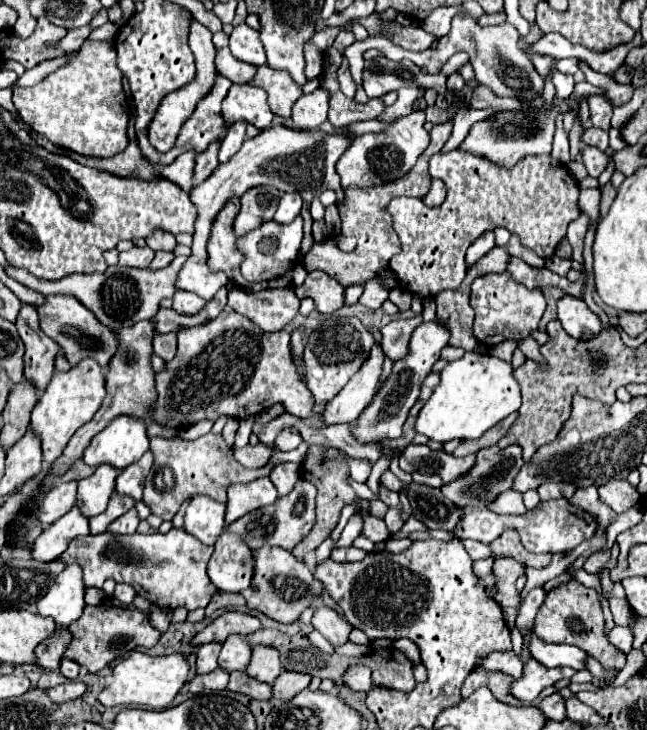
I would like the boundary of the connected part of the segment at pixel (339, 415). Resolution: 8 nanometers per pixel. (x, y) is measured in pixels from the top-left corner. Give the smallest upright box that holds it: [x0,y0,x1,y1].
[322,345,384,425]

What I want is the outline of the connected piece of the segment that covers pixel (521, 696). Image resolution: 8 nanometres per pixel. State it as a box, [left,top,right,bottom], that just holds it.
[510,659,576,703]

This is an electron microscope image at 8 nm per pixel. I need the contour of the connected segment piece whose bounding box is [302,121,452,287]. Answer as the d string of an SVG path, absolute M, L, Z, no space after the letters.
M452 121L434 125L430 131L430 143L424 149L424 153L418 157L418 163L412 167L410 173L406 173L404 177L384 183L384 185L376 185L376 187L356 187L350 185L346 189L346 207L340 207L340 217L342 217L342 235L352 235L358 239L358 247L352 253L344 253L340 249L336 249L336 245L330 239L324 239L320 243L316 243L302 259L304 269L310 271L326 271L330 277L334 277L342 287L350 287L350 285L364 285L366 281L374 279L374 275L382 269L388 267L388 261L400 251L400 239L392 229L392 219L386 213L388 203L394 197L424 197L430 189L430 175L428 175L428 159L438 153L444 143L448 141L452 133Z

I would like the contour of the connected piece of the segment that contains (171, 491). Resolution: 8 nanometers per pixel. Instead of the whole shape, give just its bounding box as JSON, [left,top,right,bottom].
[144,433,278,521]

